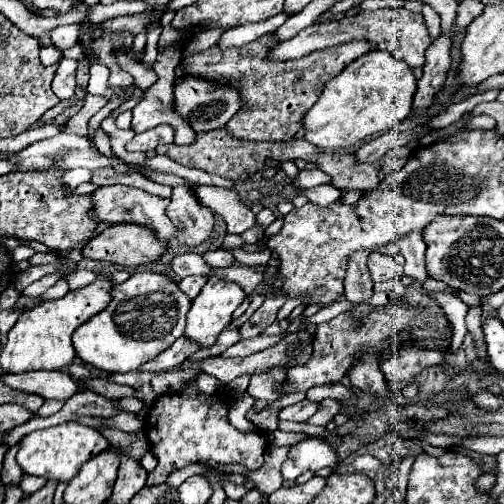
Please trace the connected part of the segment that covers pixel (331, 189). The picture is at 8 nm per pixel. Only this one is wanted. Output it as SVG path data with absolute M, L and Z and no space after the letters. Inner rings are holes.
M319 185L319 187L311 187L311 189L303 189L301 195L305 195L311 203L315 203L319 207L327 207L327 205L339 201L343 193L335 185Z

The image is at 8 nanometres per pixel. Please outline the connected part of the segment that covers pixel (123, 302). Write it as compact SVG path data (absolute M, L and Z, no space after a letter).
M147 271L135 273L125 283L111 289L111 303L107 309L75 329L73 347L85 363L107 373L135 371L183 335L189 307L189 297L167 275Z

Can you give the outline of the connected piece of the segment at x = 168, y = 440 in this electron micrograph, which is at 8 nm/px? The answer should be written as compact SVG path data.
M223 391L207 397L207 395L201 395L197 399L189 399L189 397L181 397L177 393L167 393L167 395L161 395L151 411L149 411L149 417L145 421L145 433L147 433L147 439L149 443L153 443L151 451L153 455L157 457L157 467L149 473L147 477L147 483L145 487L155 487L155 485L163 485L167 483L169 475L177 469L183 469L191 463L207 463L207 461L213 461L213 463L221 463L221 465L233 465L233 463L239 463L239 465L245 465L249 471L255 471L263 465L263 451L267 447L267 439L265 435L259 435L259 433L241 433L237 431L229 419L227 419L227 395Z

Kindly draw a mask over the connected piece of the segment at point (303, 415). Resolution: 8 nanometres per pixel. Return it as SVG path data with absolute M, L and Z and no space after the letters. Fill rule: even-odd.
M307 399L295 403L295 405L289 405L285 409L279 411L279 419L287 419L287 421L307 421L313 413L317 411L317 403L311 403Z

